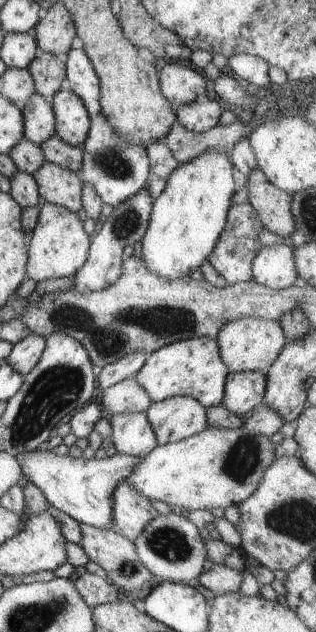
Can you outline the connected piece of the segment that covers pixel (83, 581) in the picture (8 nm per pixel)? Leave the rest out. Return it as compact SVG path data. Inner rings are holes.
M85 572L74 581L74 584L85 603L91 608L113 603L119 597L119 589L108 578L95 574Z

